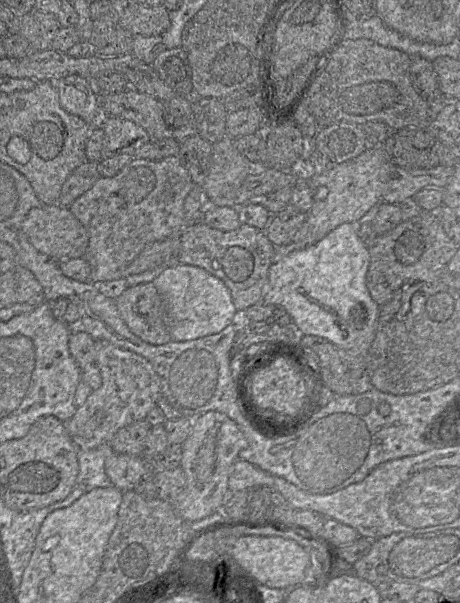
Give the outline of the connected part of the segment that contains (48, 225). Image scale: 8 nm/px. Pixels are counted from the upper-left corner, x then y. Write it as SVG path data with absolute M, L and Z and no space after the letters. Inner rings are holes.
M60 204L32 208L22 223L22 229L30 243L40 253L56 261L83 257L89 244L88 234L84 226L68 207Z

